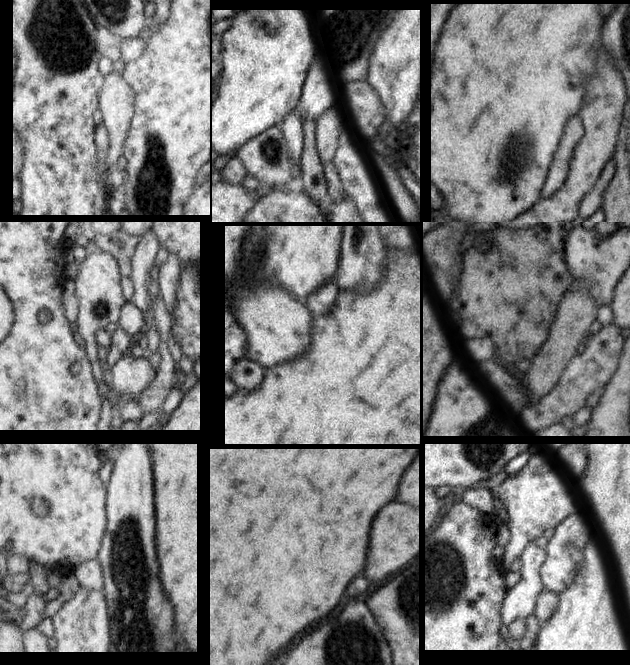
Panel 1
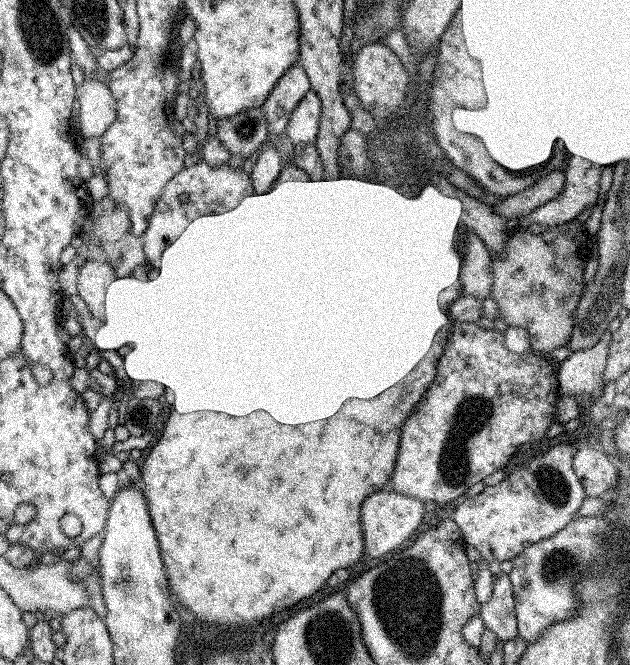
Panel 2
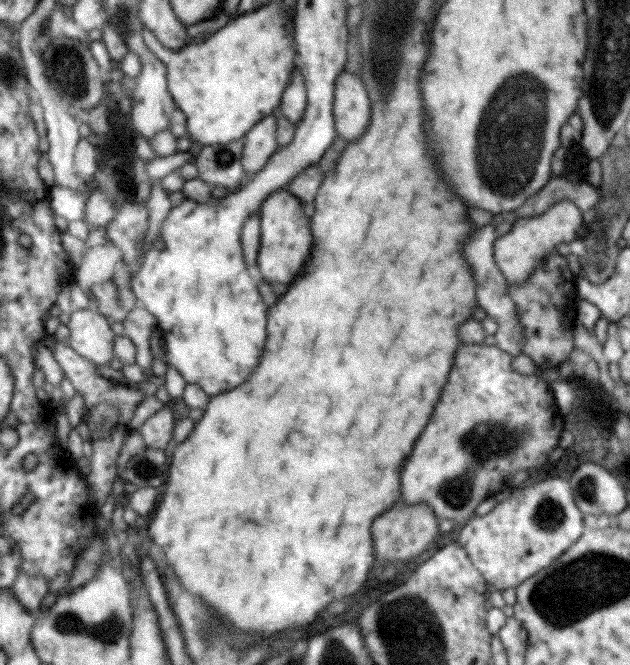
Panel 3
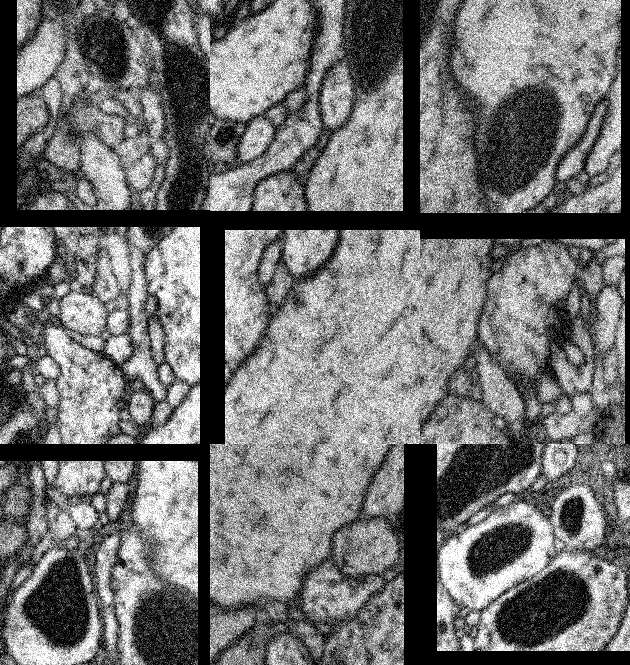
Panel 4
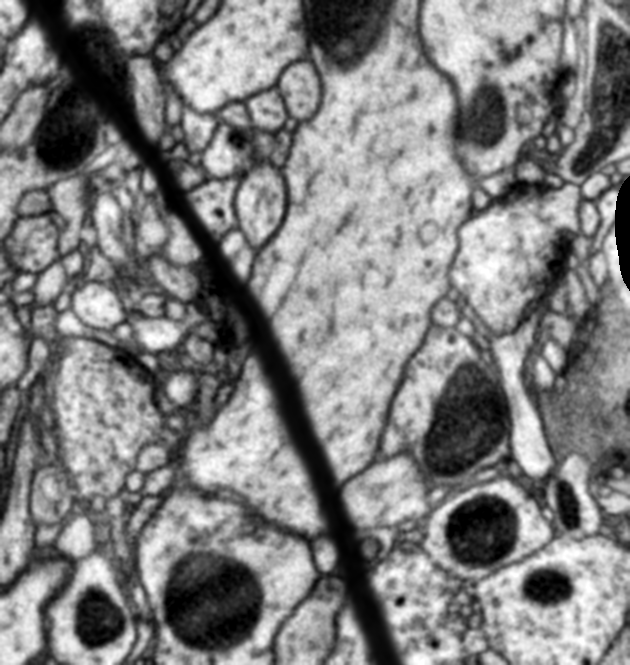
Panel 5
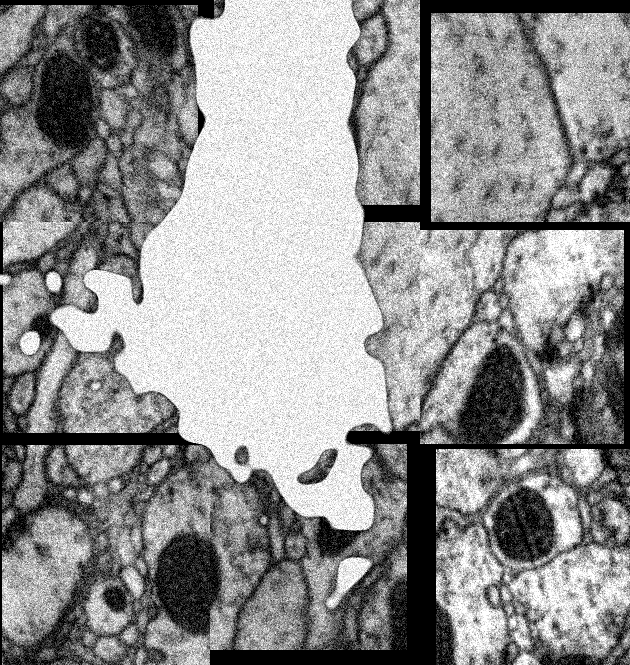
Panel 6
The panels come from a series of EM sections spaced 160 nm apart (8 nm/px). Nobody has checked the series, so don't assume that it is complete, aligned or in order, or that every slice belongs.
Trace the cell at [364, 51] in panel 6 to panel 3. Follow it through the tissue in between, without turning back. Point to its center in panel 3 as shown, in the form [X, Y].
[352, 117]

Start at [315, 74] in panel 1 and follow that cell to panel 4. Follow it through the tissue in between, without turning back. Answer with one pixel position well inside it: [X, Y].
[259, 133]

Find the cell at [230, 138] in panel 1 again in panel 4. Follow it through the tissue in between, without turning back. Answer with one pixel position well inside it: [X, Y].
[264, 60]

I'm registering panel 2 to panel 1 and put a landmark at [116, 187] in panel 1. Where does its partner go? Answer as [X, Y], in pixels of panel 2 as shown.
[91, 189]

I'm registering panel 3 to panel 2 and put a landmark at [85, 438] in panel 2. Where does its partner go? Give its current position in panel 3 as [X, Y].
[85, 490]

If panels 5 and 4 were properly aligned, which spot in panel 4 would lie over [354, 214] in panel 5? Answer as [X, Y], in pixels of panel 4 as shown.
[414, 240]

